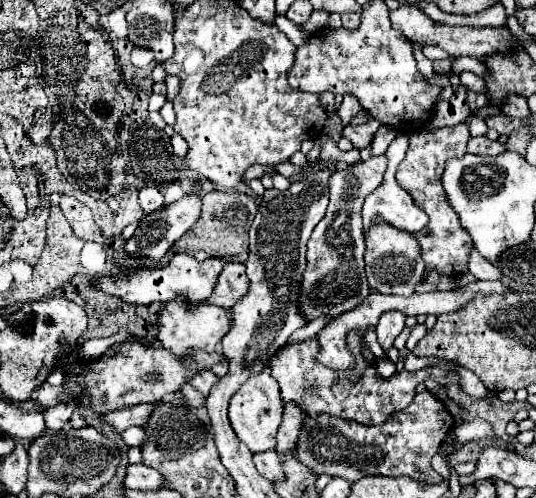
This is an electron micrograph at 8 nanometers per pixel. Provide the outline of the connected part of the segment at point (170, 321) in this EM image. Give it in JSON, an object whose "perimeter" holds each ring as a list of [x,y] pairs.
{"perimeter":[[[178,298],[174,302],[166,302],[164,310],[158,314],[158,340],[163,348],[172,350],[178,356],[191,354],[193,349],[215,352],[216,344],[222,340],[222,336],[228,330],[230,330],[230,324],[226,318],[226,310],[218,306],[210,306],[210,304],[200,304],[194,312],[188,312],[188,302]]]}

